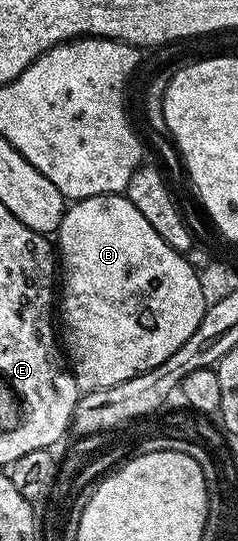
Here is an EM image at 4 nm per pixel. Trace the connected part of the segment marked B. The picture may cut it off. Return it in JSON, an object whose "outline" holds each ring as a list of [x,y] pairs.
{"outline":[[[100,194],[76,199],[66,209],[63,220],[59,224],[55,235],[55,246],[59,251],[60,269],[61,266],[65,269],[65,283],[62,286],[60,283],[59,286],[59,326],[61,329],[59,338],[63,343],[64,353],[67,355],[67,365],[77,382],[78,391],[88,392],[111,388],[115,384],[123,384],[123,380],[131,380],[163,364],[163,360],[167,360],[167,356],[175,353],[187,340],[187,336],[191,336],[191,332],[199,328],[199,320],[203,320],[207,307],[200,282],[197,279],[198,271],[191,266],[182,251],[172,250],[167,240],[163,240],[163,236],[159,236],[159,232],[155,232],[155,228],[147,224],[147,219],[139,213],[139,208],[135,208],[135,204],[131,204],[131,200],[125,194]]]}

